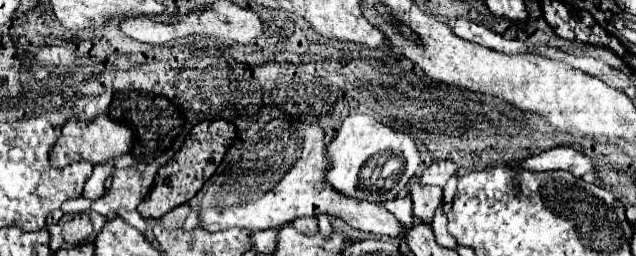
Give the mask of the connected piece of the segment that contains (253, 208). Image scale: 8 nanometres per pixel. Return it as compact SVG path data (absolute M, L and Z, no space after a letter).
M269 121L259 133L249 137L247 141L233 145L229 153L225 155L223 163L219 165L217 173L211 177L213 183L207 183L203 199L199 203L199 227L203 227L209 233L225 231L231 227L247 229L247 231L267 231L277 229L283 225L289 225L291 221L299 217L317 217L317 215L331 215L341 217L345 223L349 223L355 229L373 233L373 235L387 235L387 237L401 237L405 233L403 223L395 219L383 205L359 201L353 197L343 197L331 189L331 185L323 179L323 171L327 167L325 157L325 133L319 125L307 125L301 121Z

